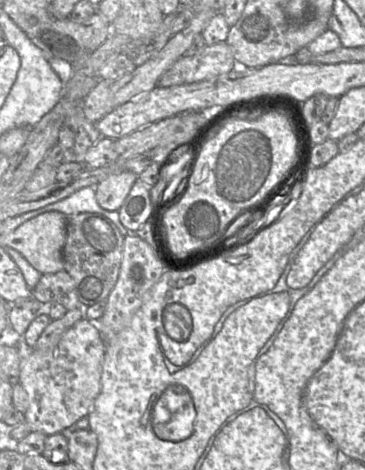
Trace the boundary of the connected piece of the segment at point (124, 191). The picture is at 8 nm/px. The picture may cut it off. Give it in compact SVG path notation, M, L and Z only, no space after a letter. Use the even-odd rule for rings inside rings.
M130 171L108 176L95 187L97 203L105 210L118 211L137 178L138 175Z

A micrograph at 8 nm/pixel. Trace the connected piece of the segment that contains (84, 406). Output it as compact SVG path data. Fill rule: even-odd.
M82 318L62 335L53 348L39 351L30 347L26 353L23 353L19 382L28 395L28 408L24 413L24 422L27 423L31 432L41 432L46 436L60 433L63 429L74 425L83 416L88 416L101 390L105 349L99 330L88 319Z

